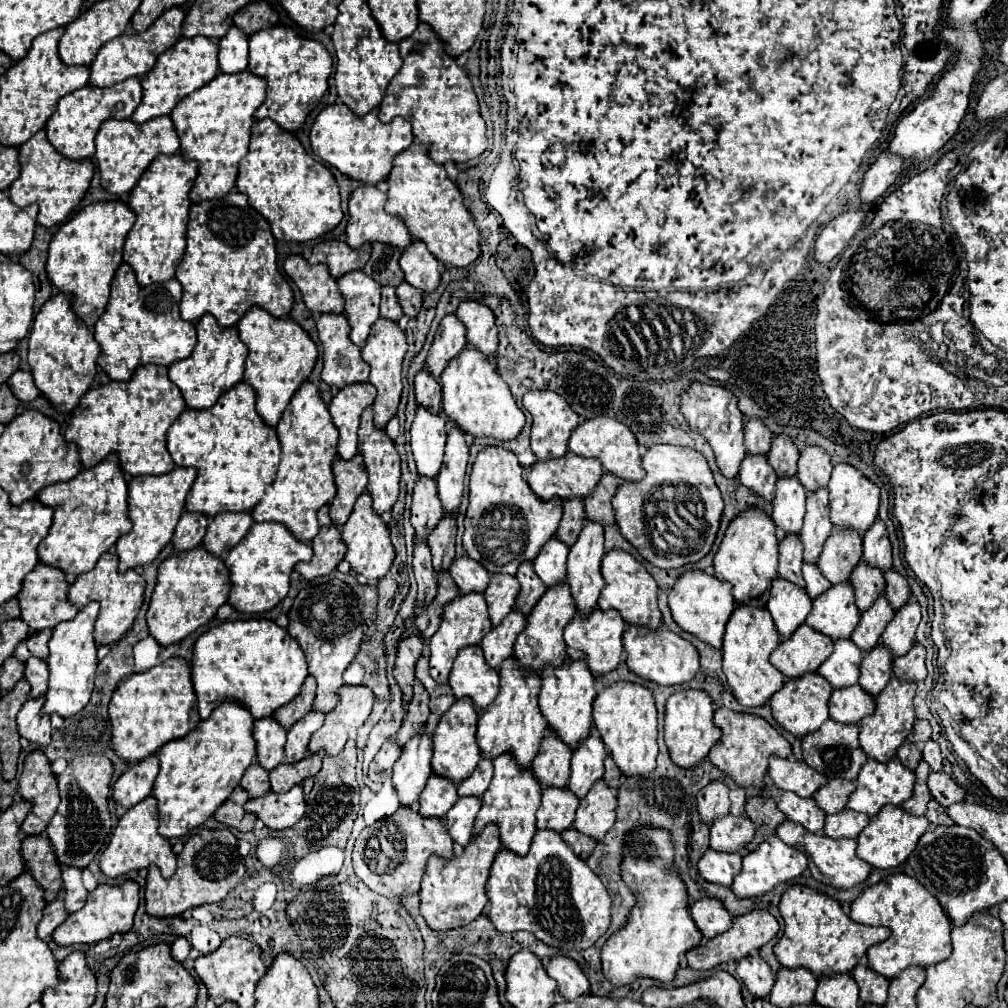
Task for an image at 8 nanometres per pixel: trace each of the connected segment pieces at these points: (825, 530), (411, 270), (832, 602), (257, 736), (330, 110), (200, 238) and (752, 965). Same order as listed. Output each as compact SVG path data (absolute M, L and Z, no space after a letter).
M821 488L807 498L807 514L805 524L799 534L803 542L803 556L809 564L817 564L821 556L821 548L831 534L831 520L829 520L829 492Z
M413 242L405 254L401 254L401 270L405 272L405 282L421 292L433 292L439 282L439 262L421 242Z
M845 582L831 586L823 596L813 600L813 612L807 616L805 624L831 640L841 640L851 638L859 620L853 586Z
M273 718L257 720L253 724L253 740L257 746L257 762L265 770L273 770L283 762L285 756L285 728L279 726Z
M331 104L315 118L309 138L313 152L323 162L335 166L353 180L377 186L379 182L387 180L393 168L393 158L411 146L413 132L409 122L403 118L395 118L391 124L383 124L377 118L377 110L371 110L365 116L355 116L345 104Z
M241 192L191 206L187 248L175 278L183 286L181 318L193 324L203 314L211 314L221 326L231 328L253 306L265 308L275 318L287 316L293 306L291 286L277 270L275 238L269 222L249 206Z
M757 952L743 958L737 964L737 976L753 998L767 998L775 984L775 976L773 976L769 964L765 960L761 960L761 956Z

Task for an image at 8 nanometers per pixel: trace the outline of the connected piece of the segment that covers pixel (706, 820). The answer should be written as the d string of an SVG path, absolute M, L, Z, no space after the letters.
M711 782L707 788L703 788L697 794L697 812L703 824L711 826L713 820L729 814L731 800L727 794L729 794L729 788L723 782Z

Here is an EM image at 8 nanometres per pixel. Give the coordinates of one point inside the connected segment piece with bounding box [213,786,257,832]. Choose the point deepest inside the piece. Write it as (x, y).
(232, 814)

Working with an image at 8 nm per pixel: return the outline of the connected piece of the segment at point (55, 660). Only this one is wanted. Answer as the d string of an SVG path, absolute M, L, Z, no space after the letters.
M91 602L81 608L77 616L65 624L57 624L53 628L53 636L49 640L49 690L45 694L45 704L41 712L59 714L61 718L69 718L83 710L93 692L93 680L97 670L97 646L93 642L93 626L99 612L99 604Z

